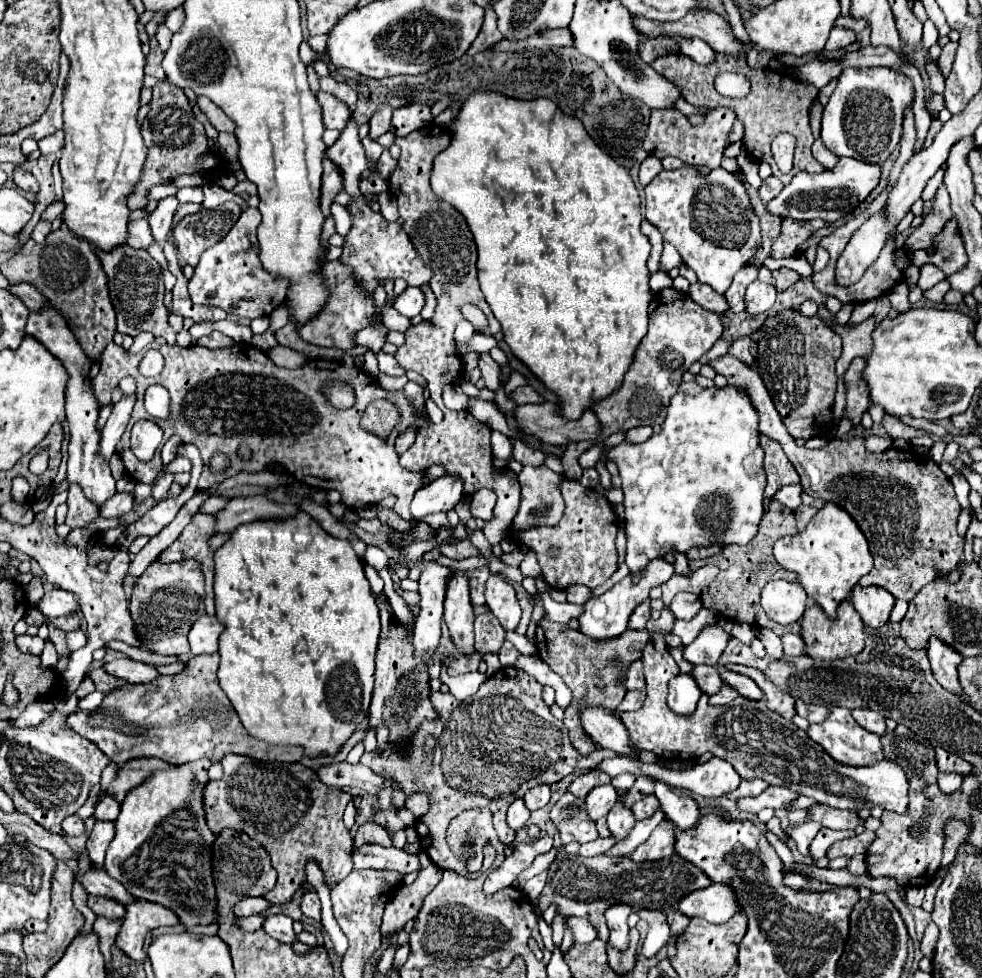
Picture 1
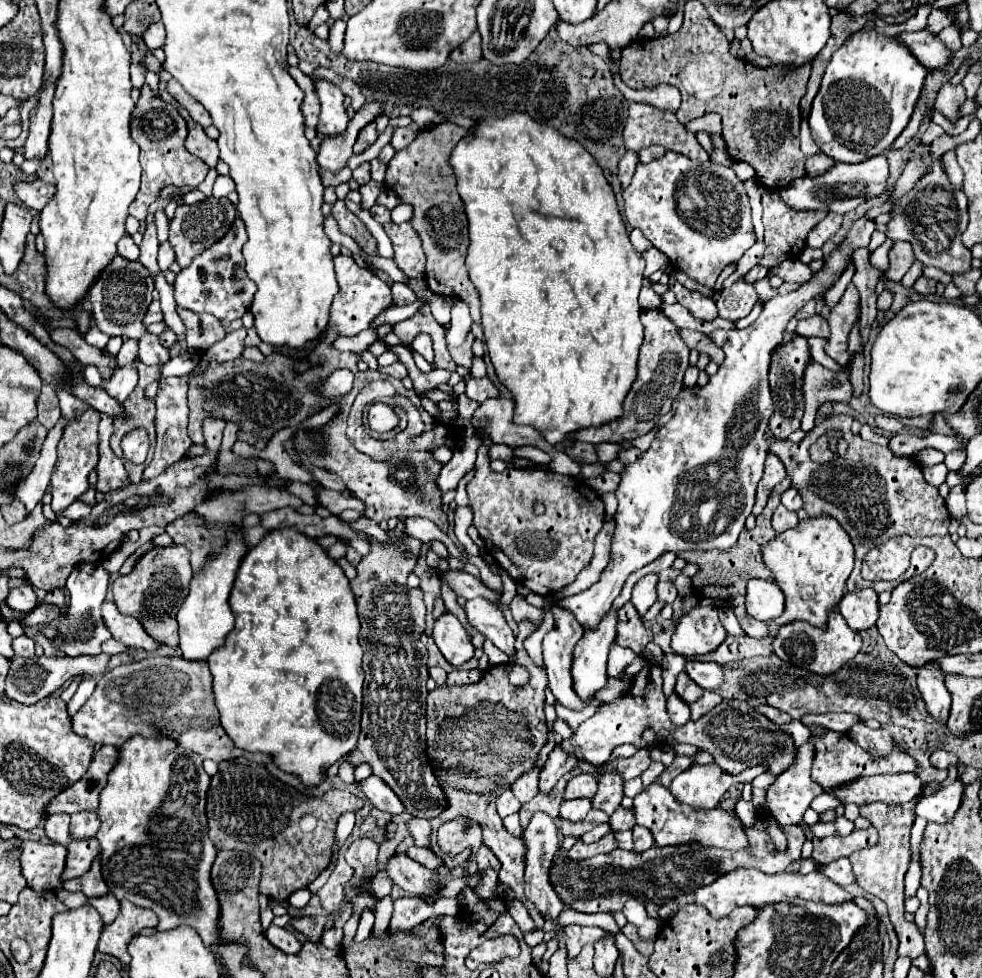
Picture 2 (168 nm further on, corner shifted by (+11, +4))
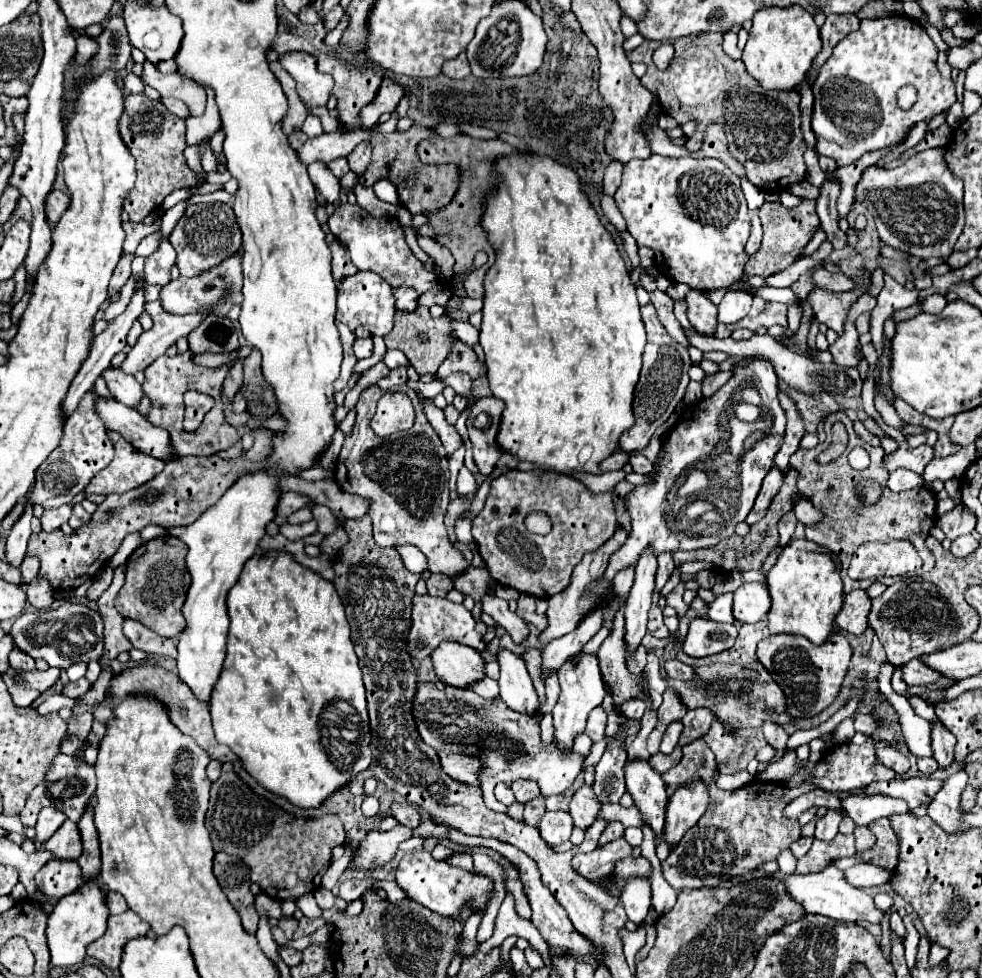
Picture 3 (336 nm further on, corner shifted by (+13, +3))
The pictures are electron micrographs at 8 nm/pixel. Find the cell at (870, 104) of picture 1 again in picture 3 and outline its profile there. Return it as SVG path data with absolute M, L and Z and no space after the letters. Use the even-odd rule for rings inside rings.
M891 15L881 19L863 19L861 27L847 35L833 49L833 55L821 67L815 83L815 105L813 105L813 133L817 137L819 155L831 157L839 167L851 165L867 151L877 151L897 143L909 127L923 119L931 119L937 113L947 111L955 103L955 85L951 79L943 79L937 71L937 47L925 33L917 19L907 15ZM903 85L913 85L917 89L917 103L911 109L901 109L897 105L897 89Z

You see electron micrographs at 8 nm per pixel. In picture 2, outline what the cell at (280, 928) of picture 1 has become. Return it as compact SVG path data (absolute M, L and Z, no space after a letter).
M269 926L269 930L267 930L267 940L275 946L275 948L279 948L279 950L283 950L285 954L297 954L301 948L303 948L303 942L299 942L289 930L285 930L285 928L277 928L277 926Z

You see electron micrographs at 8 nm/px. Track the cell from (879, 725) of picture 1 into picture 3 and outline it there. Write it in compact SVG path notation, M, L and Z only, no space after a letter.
M873 741L873 747L875 747L875 757L885 767L893 769L897 775L903 775L909 769L907 757L901 751L897 751L891 743L887 743L887 741Z

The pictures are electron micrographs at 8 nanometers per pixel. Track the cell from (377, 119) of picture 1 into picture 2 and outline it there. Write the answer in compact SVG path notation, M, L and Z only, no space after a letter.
M371 122L371 124L367 124L361 132L359 132L359 138L357 138L357 142L355 142L355 148L353 148L353 152L355 154L361 154L367 146L371 146L375 140L377 140L377 130L375 130L375 122Z

